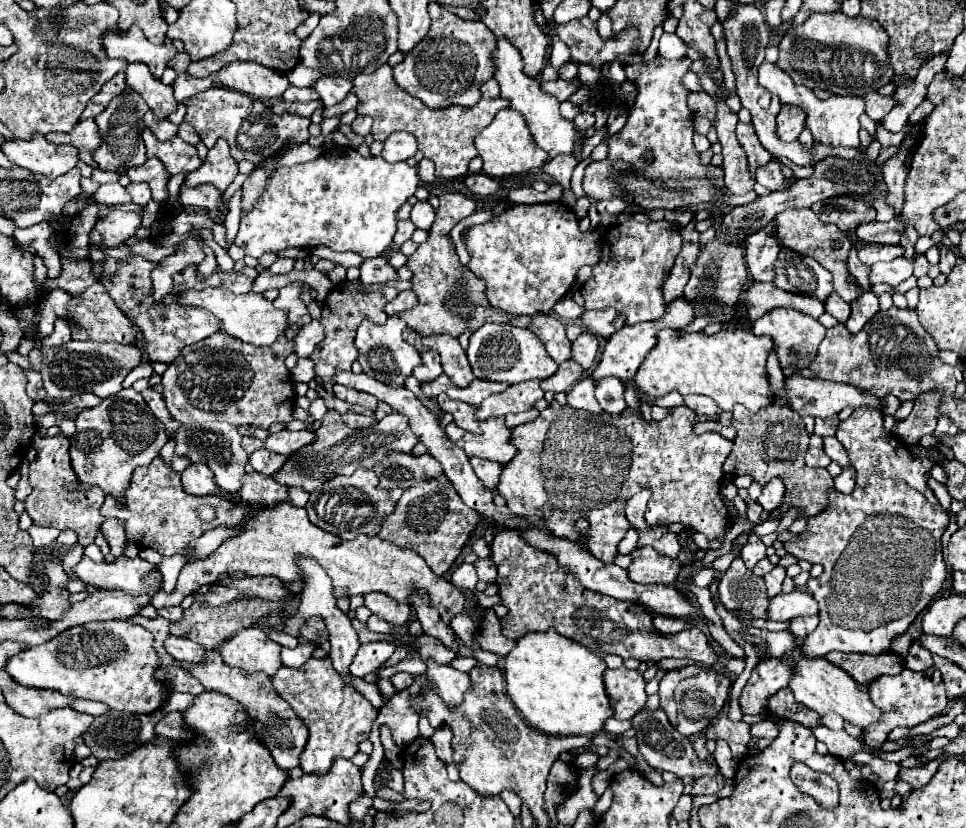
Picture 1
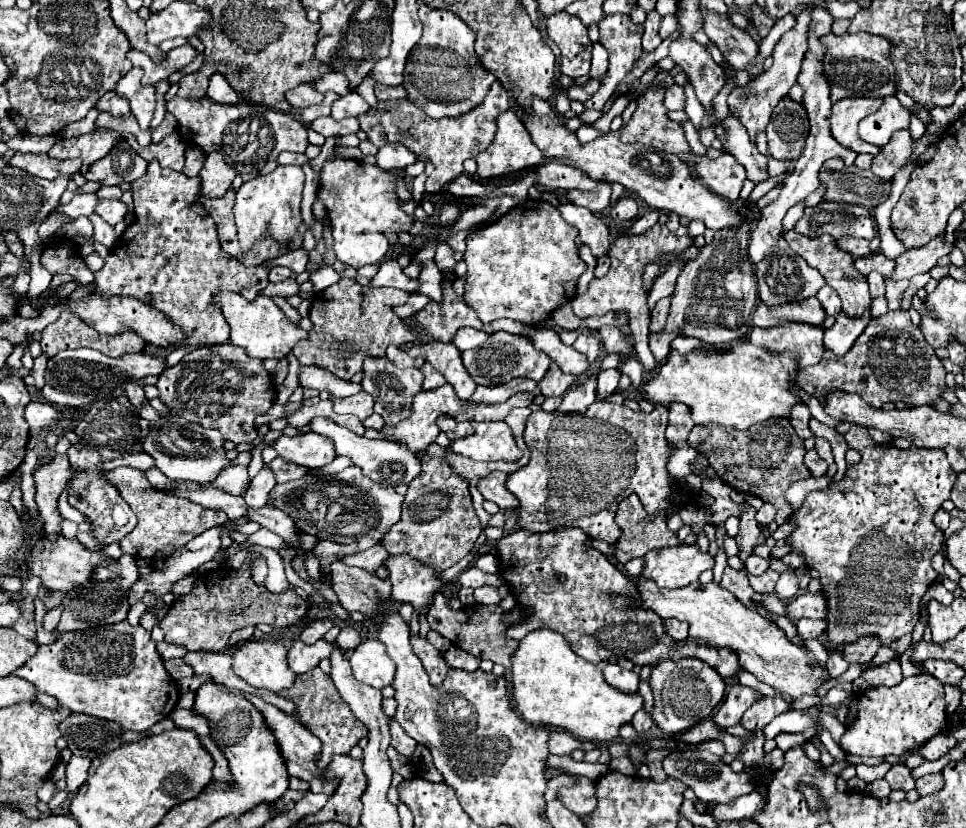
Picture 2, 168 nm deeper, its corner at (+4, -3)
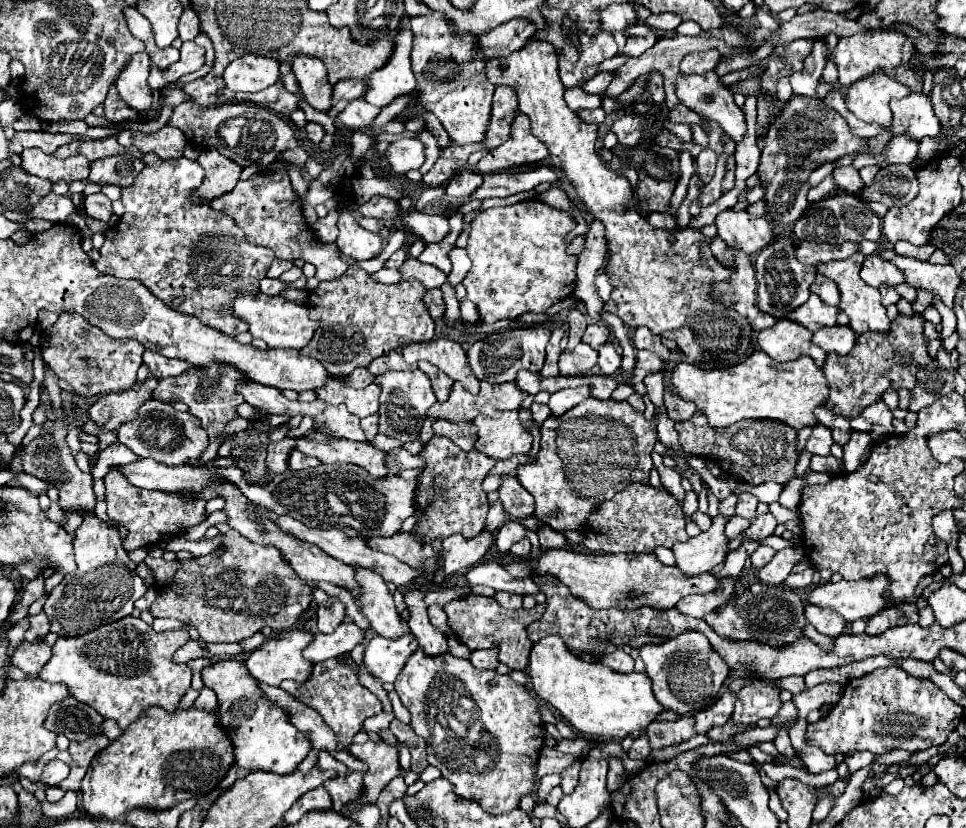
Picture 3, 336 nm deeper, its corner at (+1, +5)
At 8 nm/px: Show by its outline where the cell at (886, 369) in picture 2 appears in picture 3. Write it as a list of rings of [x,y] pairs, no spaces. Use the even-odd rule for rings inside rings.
[[[898,314],[890,332],[864,332],[858,336],[850,354],[838,356],[836,352],[830,352],[826,356],[822,372],[828,380],[830,394],[824,406],[836,416],[854,420],[864,408],[878,402],[886,390],[912,390],[916,386],[916,372],[932,360],[934,358],[928,354],[928,342],[924,338],[924,320],[916,314]]]

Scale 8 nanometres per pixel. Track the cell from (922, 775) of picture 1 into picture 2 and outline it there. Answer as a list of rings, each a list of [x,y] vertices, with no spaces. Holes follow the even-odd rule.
[[[941,772],[939,774],[929,774],[929,776],[923,776],[923,778],[919,778],[919,780],[915,780],[915,784],[917,784],[917,792],[921,794],[921,796],[927,796],[927,794],[933,794],[933,792],[939,792],[941,788],[943,788],[943,776],[941,776]]]

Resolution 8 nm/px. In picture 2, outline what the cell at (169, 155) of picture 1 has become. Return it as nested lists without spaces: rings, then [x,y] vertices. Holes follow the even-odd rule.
[[[127,134],[125,140],[129,142],[129,146],[145,160],[157,160],[163,168],[171,168],[171,170],[183,170],[183,162],[185,162],[185,142],[181,140],[179,134],[169,134],[165,136],[159,144],[151,144],[147,148],[139,146],[137,140]]]

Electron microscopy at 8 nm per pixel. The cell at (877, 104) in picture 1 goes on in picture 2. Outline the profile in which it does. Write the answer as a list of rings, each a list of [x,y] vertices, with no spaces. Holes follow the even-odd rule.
[[[889,96],[885,98],[881,110],[861,120],[861,138],[865,142],[883,146],[895,130],[907,128],[909,120],[911,120],[909,110],[903,108],[895,96]]]

